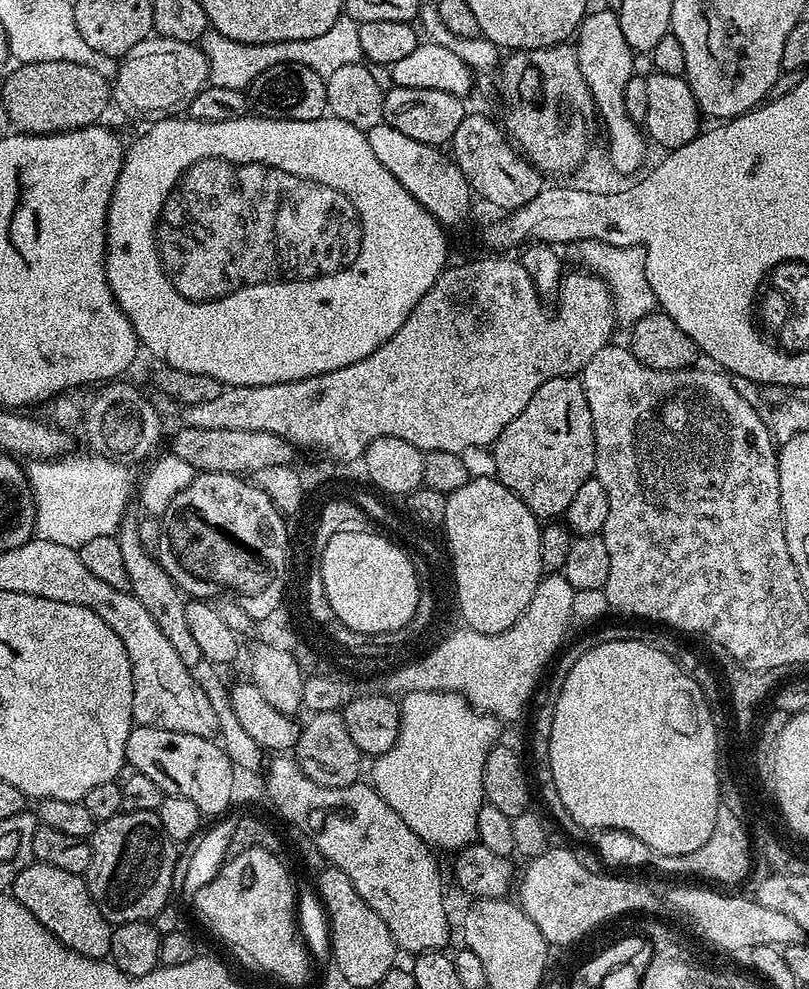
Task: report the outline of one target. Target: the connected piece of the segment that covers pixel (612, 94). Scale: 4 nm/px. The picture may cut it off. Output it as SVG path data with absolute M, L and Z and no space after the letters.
M615 11L590 13L580 23L580 30L574 37L574 47L578 54L578 66L582 70L582 78L590 86L590 94L594 98L597 109L614 108L616 104L626 106L626 82L634 74L631 46L620 29L620 21Z

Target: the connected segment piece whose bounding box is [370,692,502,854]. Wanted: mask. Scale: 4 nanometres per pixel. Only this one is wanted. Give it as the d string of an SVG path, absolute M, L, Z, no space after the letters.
M409 692L399 701L398 738L394 746L386 750L386 754L371 761L370 783L386 802L386 806L390 806L390 810L394 810L394 814L398 814L398 818L402 818L402 822L406 822L406 826L410 826L410 830L418 834L418 838L425 840L433 849L445 848L449 854L455 854L476 840L478 810L486 802L482 782L484 763L492 747L501 739L502 724L495 716L487 714L482 718L476 718L474 722L462 722L462 724L446 724L446 726L416 724L410 720L418 718L418 710L414 708L414 704L418 704L418 698L420 700L428 698L428 692Z

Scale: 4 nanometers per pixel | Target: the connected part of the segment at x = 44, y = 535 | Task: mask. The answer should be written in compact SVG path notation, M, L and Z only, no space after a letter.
M87 454L88 456L65 455L55 460L32 460L27 465L28 484L32 488L32 497L36 503L35 535L42 540L58 542L58 546L70 546L79 549L93 538L115 536L120 530L120 523L129 511L128 503L133 503L134 493L138 488L138 476L132 473L129 465L111 460L105 456Z

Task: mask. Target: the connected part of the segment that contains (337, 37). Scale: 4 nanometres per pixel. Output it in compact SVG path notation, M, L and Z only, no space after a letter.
M341 14L334 22L334 26L326 30L326 34L318 34L315 38L273 44L243 44L210 30L201 38L198 45L208 57L208 84L223 86L226 90L244 92L251 89L254 78L258 78L258 74L266 74L266 70L271 70L273 66L283 64L307 66L310 70L314 70L314 74L327 78L330 74L335 74L341 66L361 63L364 54L358 34L359 29L360 24L357 21L351 20L346 14Z

